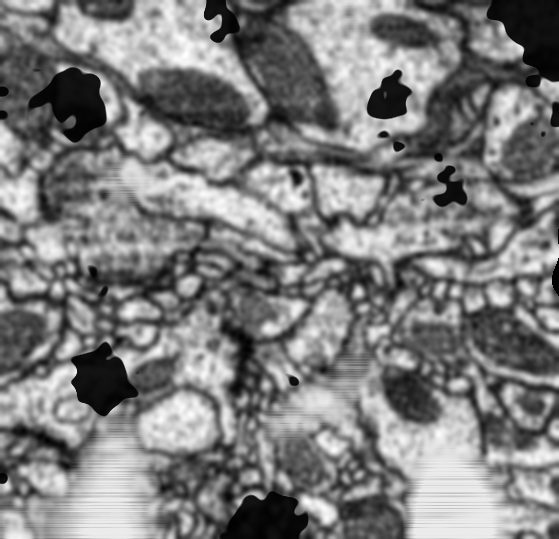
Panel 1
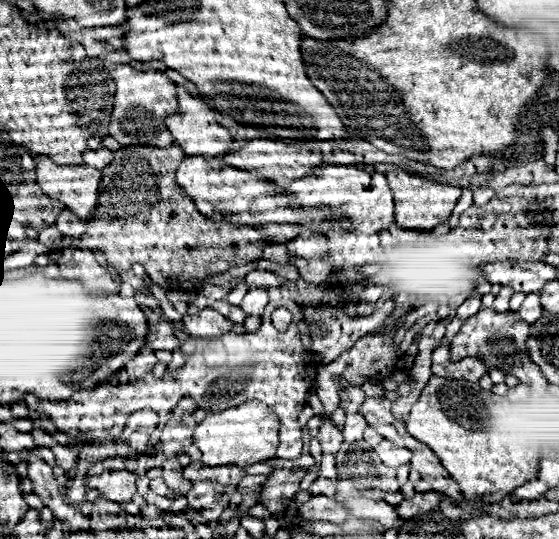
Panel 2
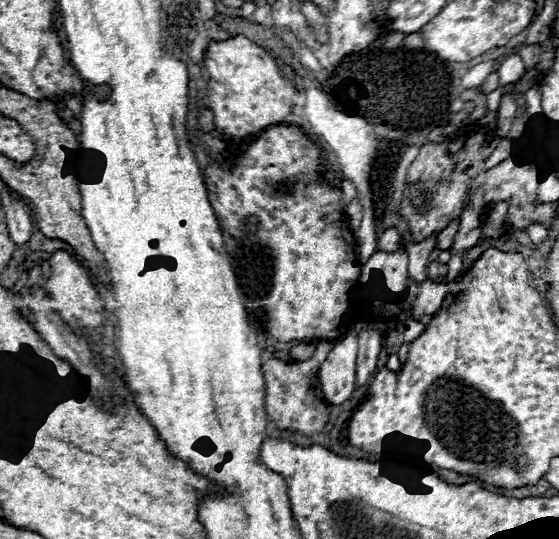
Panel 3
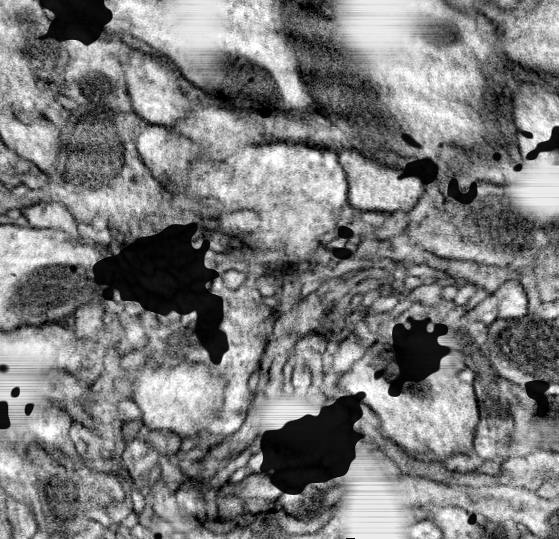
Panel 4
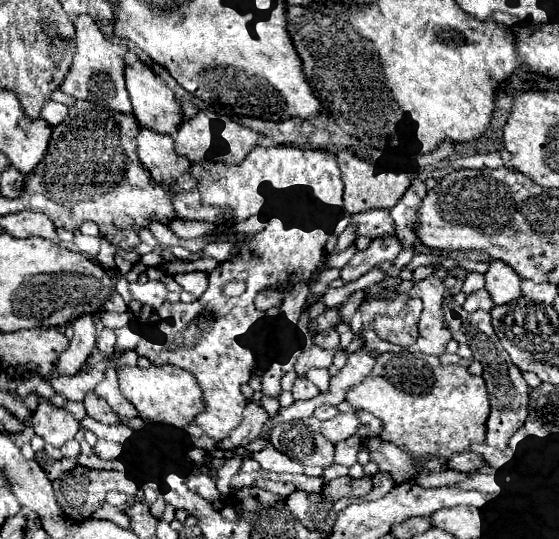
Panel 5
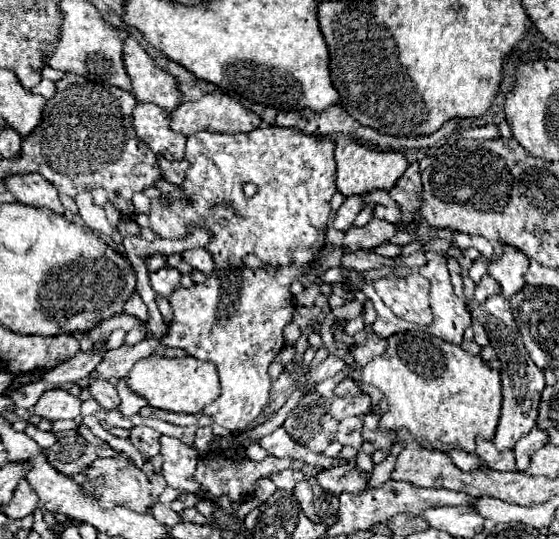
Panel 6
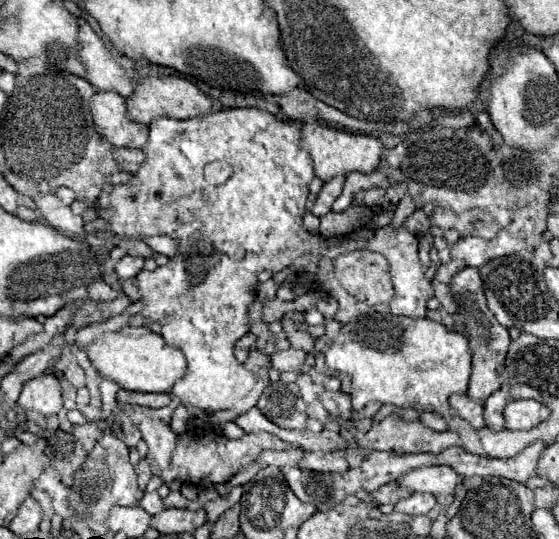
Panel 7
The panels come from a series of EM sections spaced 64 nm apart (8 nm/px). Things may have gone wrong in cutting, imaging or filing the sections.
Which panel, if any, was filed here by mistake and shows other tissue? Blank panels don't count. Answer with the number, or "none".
3

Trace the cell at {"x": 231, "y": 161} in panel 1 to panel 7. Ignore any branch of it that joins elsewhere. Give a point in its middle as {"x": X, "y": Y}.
{"x": 177, "y": 97}

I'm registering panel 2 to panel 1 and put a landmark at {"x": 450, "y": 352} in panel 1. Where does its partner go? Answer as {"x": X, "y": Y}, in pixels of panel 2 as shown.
{"x": 508, "y": 360}

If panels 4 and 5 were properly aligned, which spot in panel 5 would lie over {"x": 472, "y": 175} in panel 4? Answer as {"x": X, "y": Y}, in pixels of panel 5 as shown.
{"x": 454, "y": 162}

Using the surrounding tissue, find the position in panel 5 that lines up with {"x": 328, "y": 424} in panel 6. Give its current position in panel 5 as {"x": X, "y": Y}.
{"x": 317, "y": 442}

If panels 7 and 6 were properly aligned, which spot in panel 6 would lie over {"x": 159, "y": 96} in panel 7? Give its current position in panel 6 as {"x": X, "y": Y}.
{"x": 199, "y": 109}

